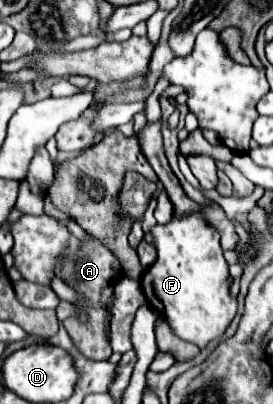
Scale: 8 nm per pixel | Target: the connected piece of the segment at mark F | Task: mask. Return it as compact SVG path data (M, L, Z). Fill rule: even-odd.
M190 213L184 217L172 217L172 221L168 225L154 225L152 231L154 241L156 241L156 251L158 251L158 259L154 261L154 265L150 265L142 277L142 291L148 299L148 303L162 315L168 319L170 327L174 329L174 333L184 339L184 341L192 341L196 343L200 349L208 345L208 341L220 337L226 327L230 325L230 321L236 315L236 299L232 299L228 295L228 263L222 255L222 247L220 247L220 235L216 233L214 227L210 227L204 217L200 217L200 213Z

